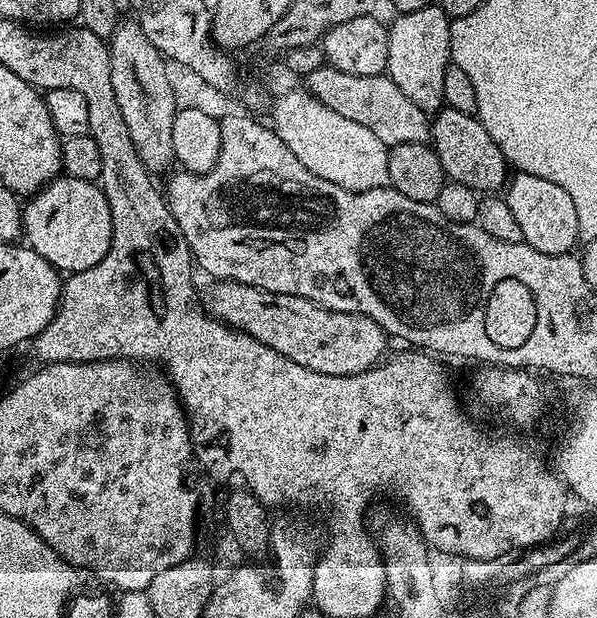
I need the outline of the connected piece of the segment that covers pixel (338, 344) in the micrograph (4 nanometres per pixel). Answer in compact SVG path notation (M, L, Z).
M218 279L209 282L209 287L202 291L202 306L209 315L220 319L229 327L245 331L262 345L270 345L282 357L290 361L298 361L306 369L314 369L314 373L323 375L357 375L377 366L389 354L390 336L382 330L378 321L358 313L342 313L331 311L306 297L294 297L286 293L270 293L266 289L258 289L254 285L242 285L234 281Z

